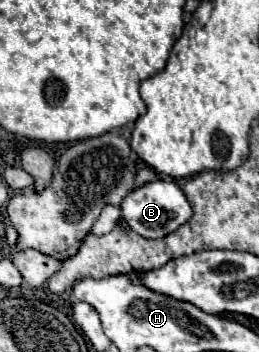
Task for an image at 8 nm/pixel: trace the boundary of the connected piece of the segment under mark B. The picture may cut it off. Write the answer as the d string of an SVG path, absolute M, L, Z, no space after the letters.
M162 178L128 192L120 204L120 210L122 210L122 220L130 226L130 230L138 232L140 236L148 240L164 238L166 234L174 232L178 226L182 226L192 216L192 206L186 200L180 186L172 180L162 180Z

